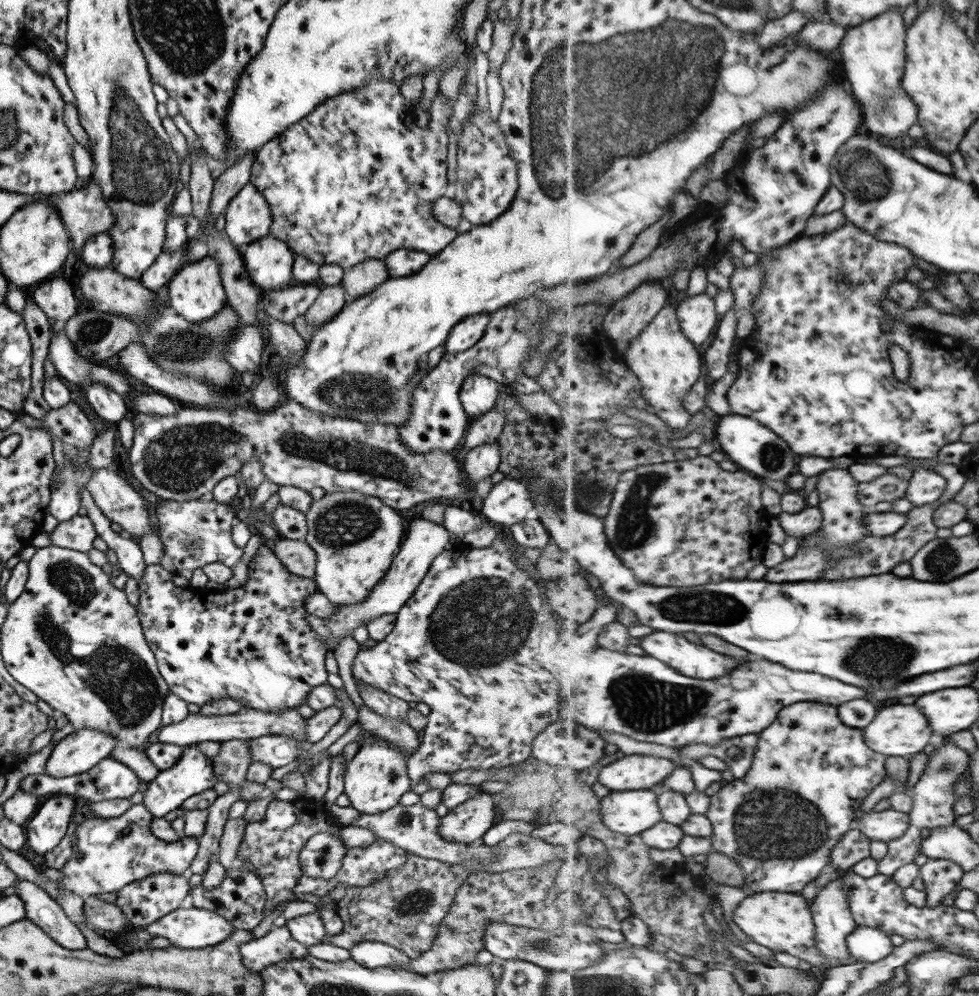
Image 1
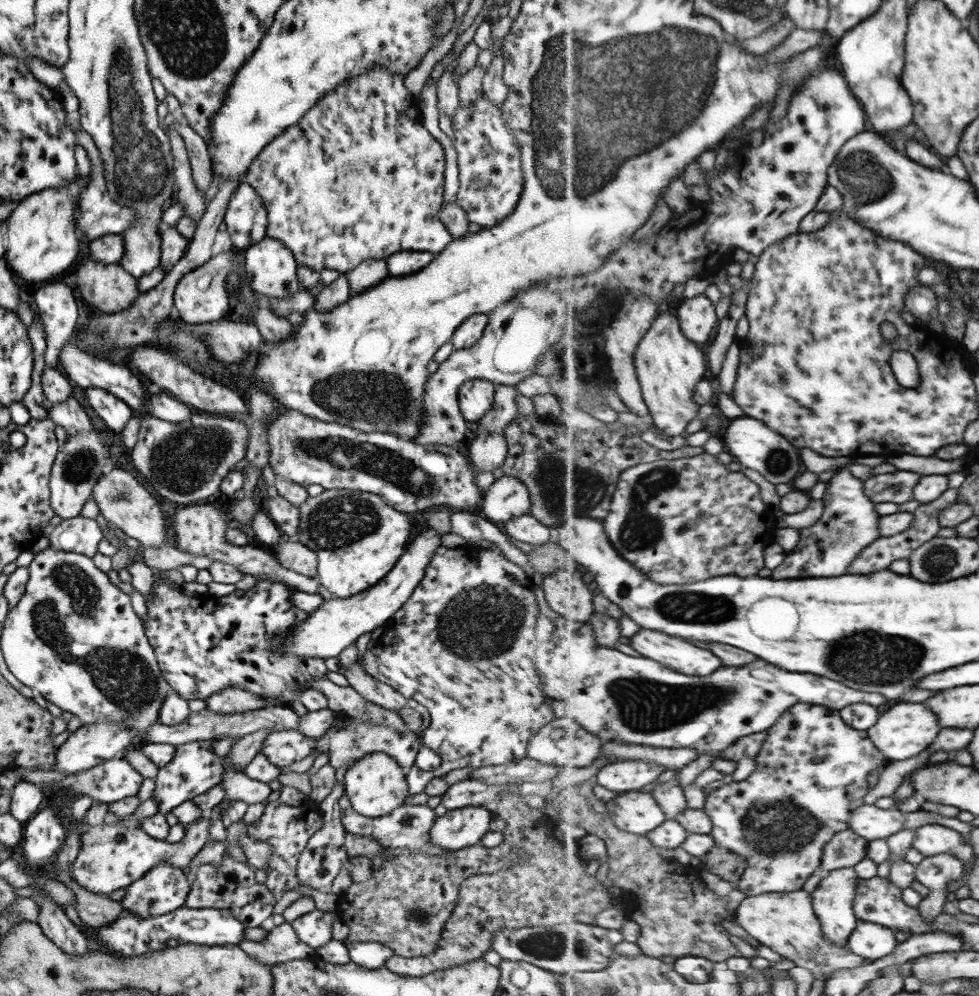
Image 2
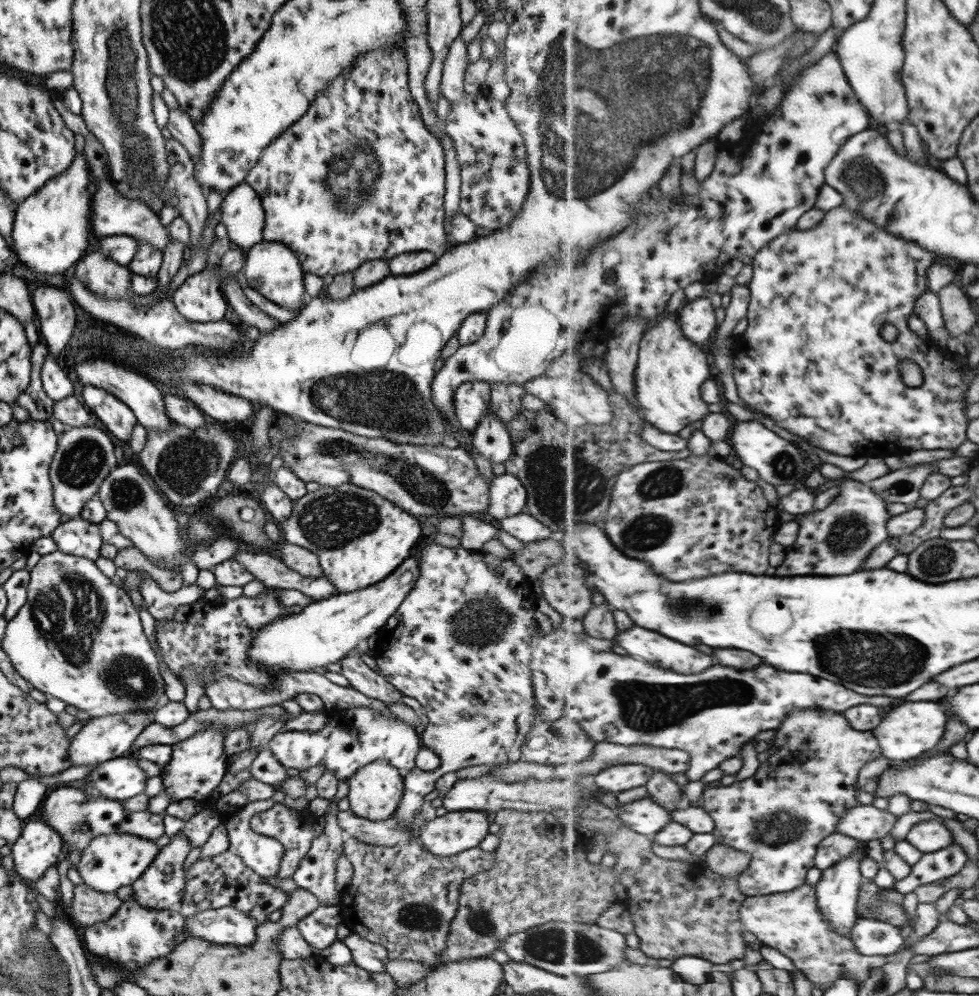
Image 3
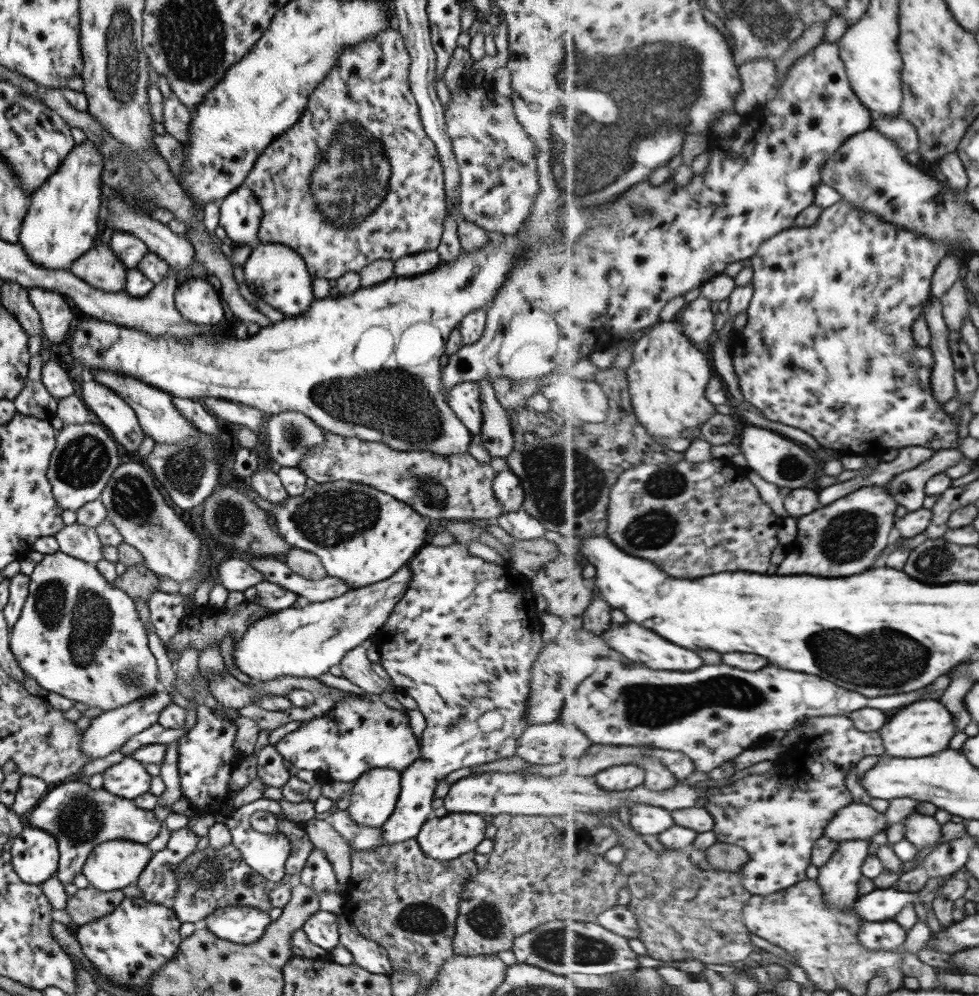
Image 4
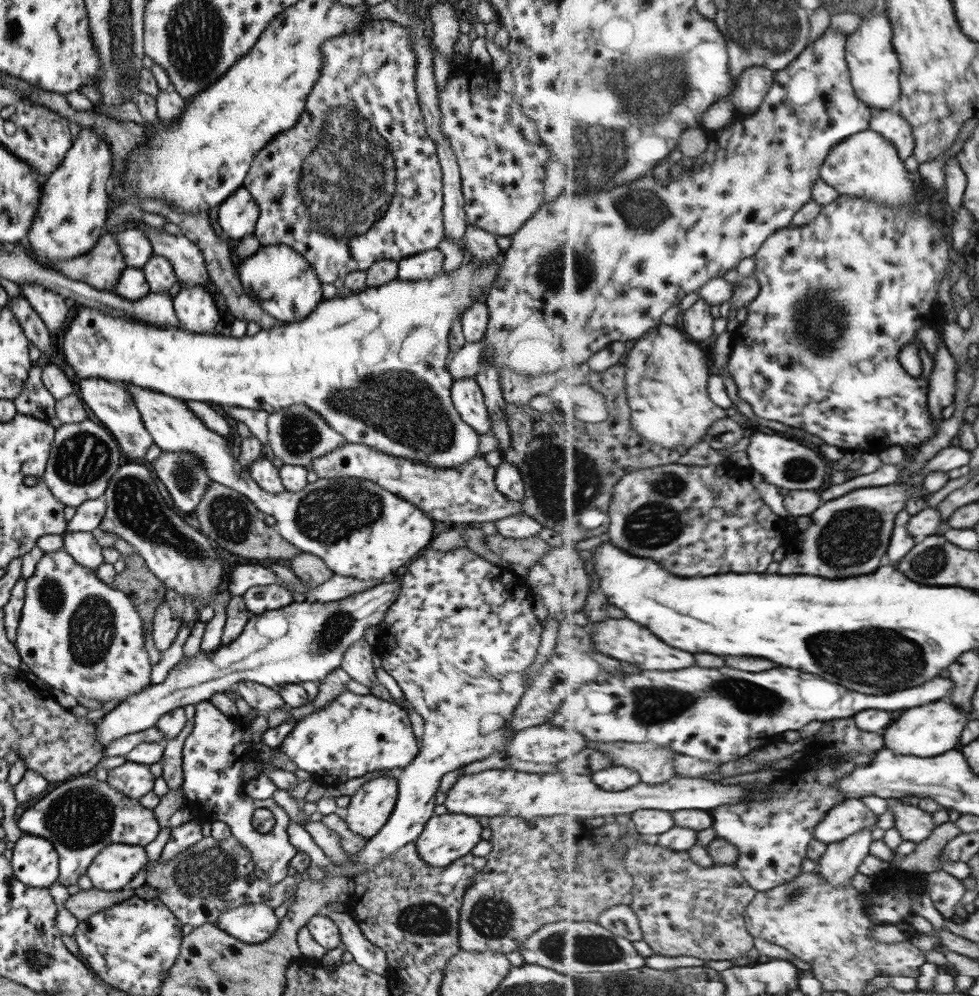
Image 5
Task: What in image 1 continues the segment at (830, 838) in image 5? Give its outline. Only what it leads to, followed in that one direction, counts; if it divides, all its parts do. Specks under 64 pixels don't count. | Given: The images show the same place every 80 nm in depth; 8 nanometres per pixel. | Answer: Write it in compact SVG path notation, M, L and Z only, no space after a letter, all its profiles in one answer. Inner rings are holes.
M893 809L881 812L870 811L857 816L855 827L861 829L871 840L889 842L901 838L912 825L910 813Z

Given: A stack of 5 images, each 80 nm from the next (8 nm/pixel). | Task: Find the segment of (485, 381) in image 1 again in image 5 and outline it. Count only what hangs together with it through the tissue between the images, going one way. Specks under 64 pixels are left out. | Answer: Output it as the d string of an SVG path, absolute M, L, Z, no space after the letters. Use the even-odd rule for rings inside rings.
M460 378L451 383L450 399L461 420L477 434L485 434L490 418L485 408L479 386L473 378Z

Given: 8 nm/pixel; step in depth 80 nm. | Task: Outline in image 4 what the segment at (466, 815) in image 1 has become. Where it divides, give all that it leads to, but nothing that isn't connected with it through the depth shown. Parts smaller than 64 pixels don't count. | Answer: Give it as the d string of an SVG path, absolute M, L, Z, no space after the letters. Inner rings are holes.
M446 813L441 818L429 816L414 840L426 857L434 861L448 861L473 851L484 840L485 822L481 818L482 815L473 813Z

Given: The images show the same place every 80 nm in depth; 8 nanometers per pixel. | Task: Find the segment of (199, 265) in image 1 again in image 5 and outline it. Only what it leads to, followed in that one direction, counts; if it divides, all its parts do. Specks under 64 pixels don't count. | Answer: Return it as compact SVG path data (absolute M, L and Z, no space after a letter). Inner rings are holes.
M255 236L243 238L233 244L239 260L236 273L245 294L248 294L259 306L277 322L288 323L301 320L323 299L320 280L307 261L292 248L285 245L259 244ZM180 285L172 292L172 307L179 328L192 333L212 334L223 329L222 310L202 286Z

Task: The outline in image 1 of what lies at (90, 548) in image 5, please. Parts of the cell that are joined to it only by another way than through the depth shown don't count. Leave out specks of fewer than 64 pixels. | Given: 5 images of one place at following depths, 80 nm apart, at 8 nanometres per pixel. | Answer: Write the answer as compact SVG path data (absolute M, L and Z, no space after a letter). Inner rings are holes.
M75 515L58 522L49 534L50 545L70 548L86 553L96 536L92 522L86 515Z

